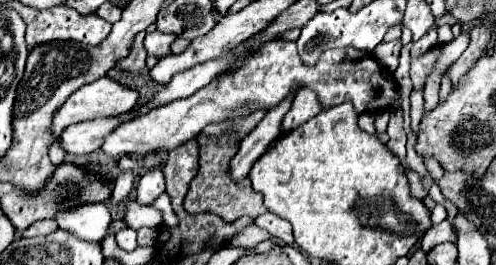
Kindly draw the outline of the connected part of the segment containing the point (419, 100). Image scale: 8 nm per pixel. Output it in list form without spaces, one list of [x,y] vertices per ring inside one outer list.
[[[423,90],[411,92],[411,128],[413,132],[417,132],[417,122],[423,116]]]

